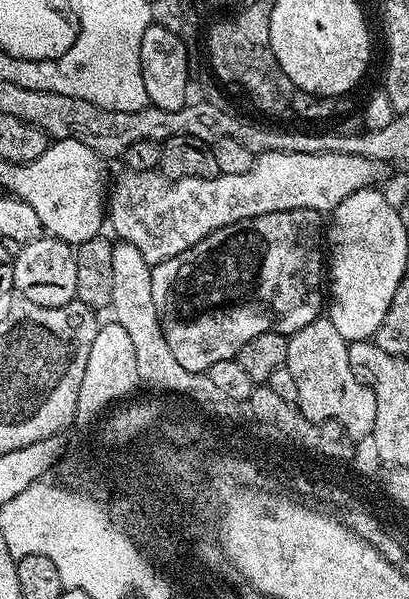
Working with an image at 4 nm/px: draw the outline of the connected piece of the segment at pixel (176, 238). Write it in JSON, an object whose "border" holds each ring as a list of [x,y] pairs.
{"border":[[[269,151],[256,156],[253,167],[241,175],[220,173],[217,177],[186,177],[169,180],[158,170],[133,172],[126,170],[109,193],[107,219],[118,240],[128,242],[141,253],[151,266],[160,265],[165,259],[175,258],[181,251],[201,243],[213,231],[257,215],[269,215],[273,211],[312,209],[324,215],[330,214],[349,195],[362,189],[370,189],[383,177],[385,166],[352,153],[298,153],[297,151]]]}

